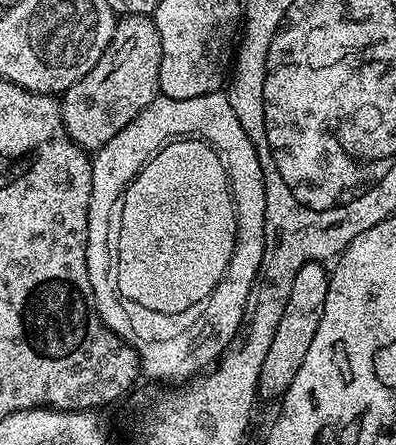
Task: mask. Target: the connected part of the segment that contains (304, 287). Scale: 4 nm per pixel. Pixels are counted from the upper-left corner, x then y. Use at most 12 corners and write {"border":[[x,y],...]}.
{"border":[[329,268],[294,276],[262,361],[261,400],[279,400],[318,333]]}

